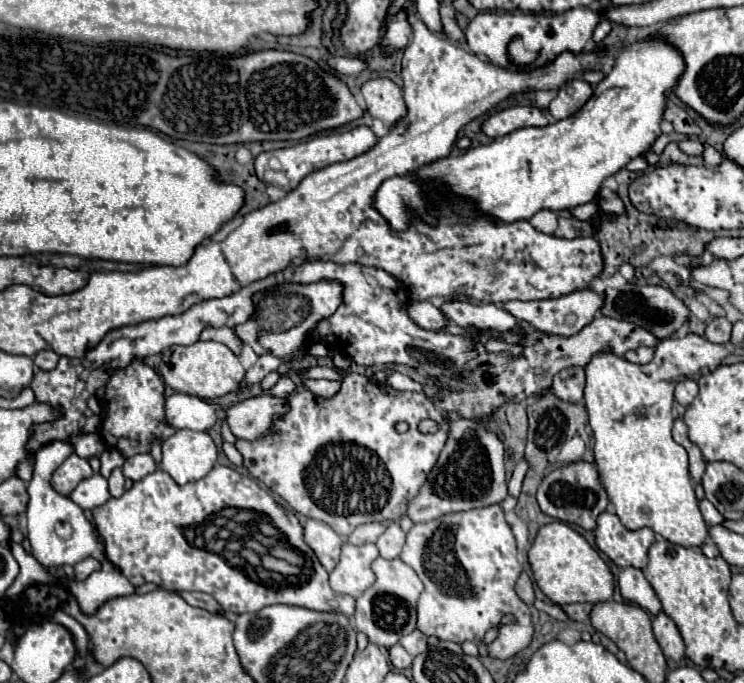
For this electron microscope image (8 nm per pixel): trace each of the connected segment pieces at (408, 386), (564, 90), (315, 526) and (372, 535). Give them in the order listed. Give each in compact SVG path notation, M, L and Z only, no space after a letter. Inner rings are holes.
M400 372L390 374L390 376L388 376L388 384L390 384L394 390L414 390L414 392L424 392L424 390L422 390L424 386L422 386L420 382L412 380L410 376L404 376L404 374L400 374Z
M574 78L572 82L566 82L558 90L548 110L556 120L562 120L572 116L576 110L580 110L580 106L584 106L584 102L588 102L590 96L592 96L592 86L580 78Z
M312 518L304 524L304 540L314 550L320 564L328 572L332 572L340 560L340 548L344 540L328 524L312 520Z
M370 522L370 524L358 526L358 528L346 538L346 542L348 542L348 544L354 544L354 546L368 544L368 542L376 542L382 532L384 532L384 524L382 524L382 522Z

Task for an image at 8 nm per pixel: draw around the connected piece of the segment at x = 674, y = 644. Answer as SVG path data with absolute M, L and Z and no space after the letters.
M660 612L652 620L652 630L654 630L654 638L660 644L664 656L674 662L680 662L684 658L684 640L682 640L676 624L664 612Z

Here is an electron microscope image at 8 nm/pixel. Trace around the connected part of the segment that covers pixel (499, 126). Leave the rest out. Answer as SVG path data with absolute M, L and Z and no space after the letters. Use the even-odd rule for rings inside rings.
M512 106L492 114L484 122L482 130L488 138L500 138L526 126L542 128L542 126L548 126L548 120L536 106Z

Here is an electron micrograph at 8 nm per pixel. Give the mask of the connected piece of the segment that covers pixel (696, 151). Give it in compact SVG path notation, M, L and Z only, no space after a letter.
M682 140L680 142L680 150L684 154L688 154L688 156L700 156L704 152L704 146L698 140Z

